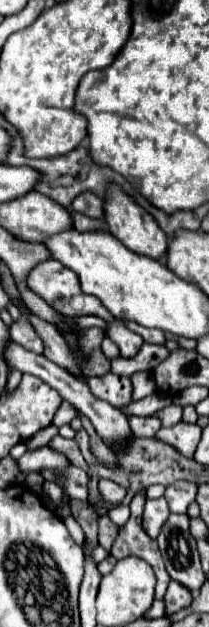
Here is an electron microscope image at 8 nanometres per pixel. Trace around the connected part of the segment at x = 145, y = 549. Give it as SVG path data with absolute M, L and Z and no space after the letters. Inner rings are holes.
M140 490L132 502L130 502L130 520L120 528L118 538L110 550L110 554L118 560L126 558L126 556L140 556L142 560L146 560L154 572L156 572L156 598L164 598L170 576L166 574L166 568L162 566L162 556L158 550L158 544L154 538L150 538L146 534L146 530L142 530L142 510L144 510L144 502L146 502L146 490Z

